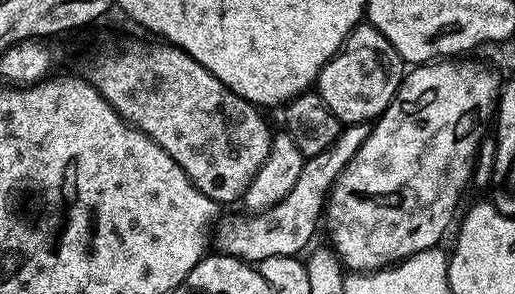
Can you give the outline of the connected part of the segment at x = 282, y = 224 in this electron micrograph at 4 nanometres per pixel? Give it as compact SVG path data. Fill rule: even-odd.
M369 123L345 125L339 131L336 142L332 142L324 150L320 150L320 154L309 157L303 163L300 178L296 178L296 186L292 186L292 190L288 190L286 197L278 204L273 204L263 212L247 215L247 220L242 216L223 215L216 224L218 244L222 247L219 249L225 255L236 256L247 262L272 258L272 254L298 256L305 253L311 247L310 239L313 238L314 231L320 228L326 198L330 195L336 178L346 169L348 162L352 162L356 150L364 146L364 138L368 138L370 130Z

